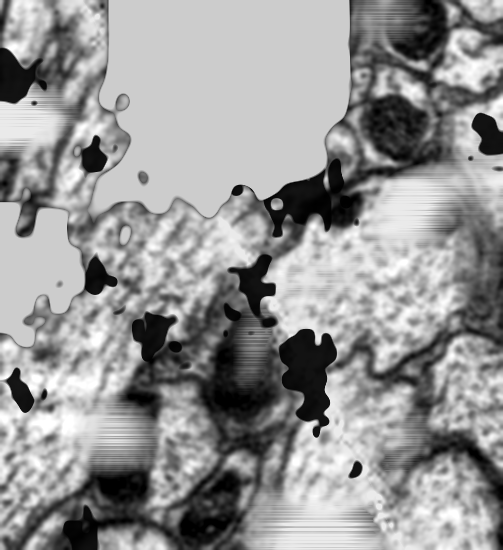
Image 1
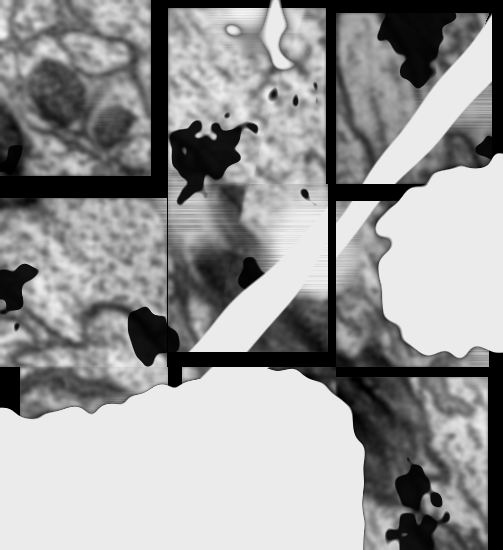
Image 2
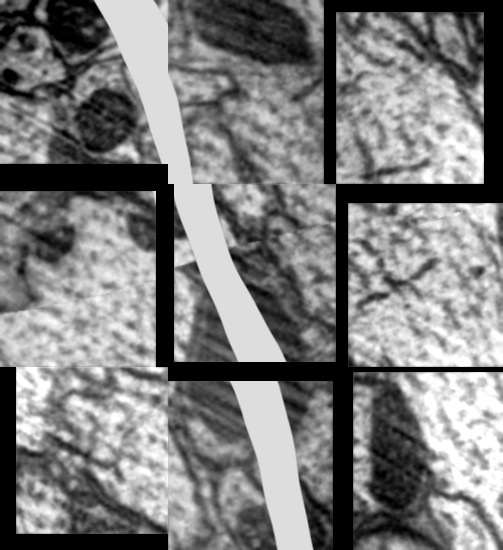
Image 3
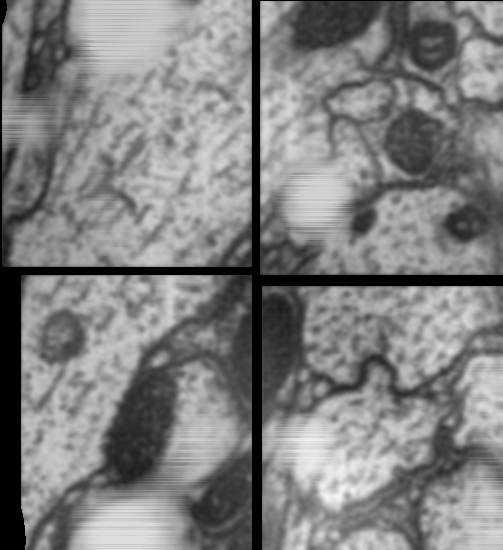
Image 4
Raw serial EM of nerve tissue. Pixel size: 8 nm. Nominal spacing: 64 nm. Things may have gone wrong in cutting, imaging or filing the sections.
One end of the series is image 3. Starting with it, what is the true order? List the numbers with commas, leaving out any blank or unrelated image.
3, 1, 4, 2

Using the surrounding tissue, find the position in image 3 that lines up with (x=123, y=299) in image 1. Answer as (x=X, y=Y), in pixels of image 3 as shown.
(x=397, y=304)

